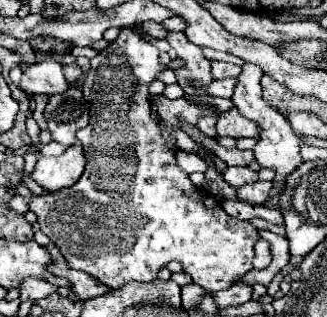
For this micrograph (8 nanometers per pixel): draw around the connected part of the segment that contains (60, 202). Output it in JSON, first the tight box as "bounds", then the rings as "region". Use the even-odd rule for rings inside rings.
{"bounds":[29,27,259,293],"region":[[[129,27],[121,29],[119,37],[109,43],[101,55],[91,59],[91,69],[83,87],[91,121],[77,133],[87,157],[87,167],[73,187],[31,197],[29,205],[39,219],[41,231],[47,233],[65,255],[69,267],[93,275],[109,289],[119,289],[129,281],[149,283],[163,265],[177,259],[183,263],[183,271],[193,277],[193,283],[217,293],[231,287],[241,275],[253,269],[253,247],[259,241],[259,233],[249,221],[227,215],[215,197],[205,189],[197,189],[189,181],[189,175],[177,167],[175,153],[165,145],[161,131],[157,131],[157,121],[147,103],[147,87],[163,69],[157,47],[143,41]]]}

